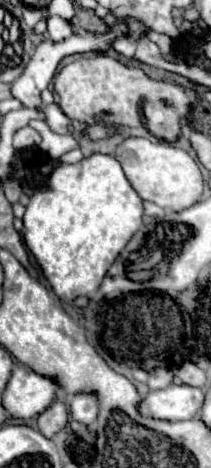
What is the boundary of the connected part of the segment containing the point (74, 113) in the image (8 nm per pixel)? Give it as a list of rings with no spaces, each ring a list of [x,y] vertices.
[[[109,55],[77,57],[61,67],[53,79],[55,95],[59,95],[59,105],[69,119],[89,123],[101,111],[109,111],[113,115],[113,123],[125,127],[141,125],[141,101],[147,85],[149,77],[143,73],[143,69],[127,67]]]

